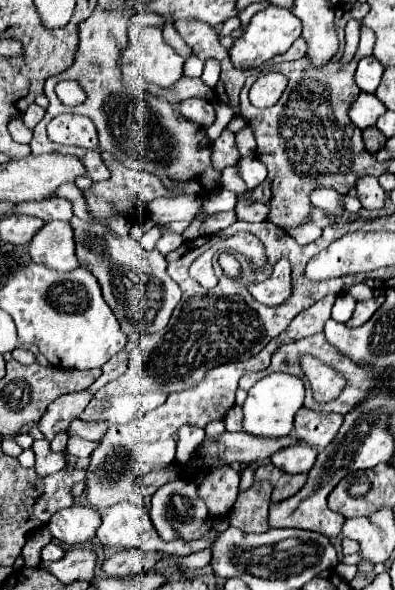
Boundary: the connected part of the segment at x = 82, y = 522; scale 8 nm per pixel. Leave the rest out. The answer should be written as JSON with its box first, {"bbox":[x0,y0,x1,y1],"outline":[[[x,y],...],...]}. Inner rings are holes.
{"bbox":[47,507,101,545],"outline":[[[67,507],[57,513],[47,523],[49,533],[67,545],[83,545],[95,539],[95,533],[101,525],[101,517],[91,507]]]}

